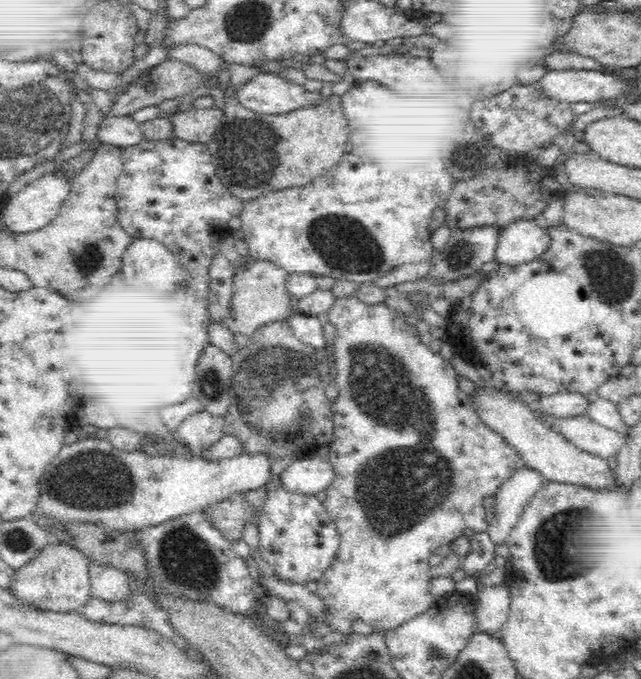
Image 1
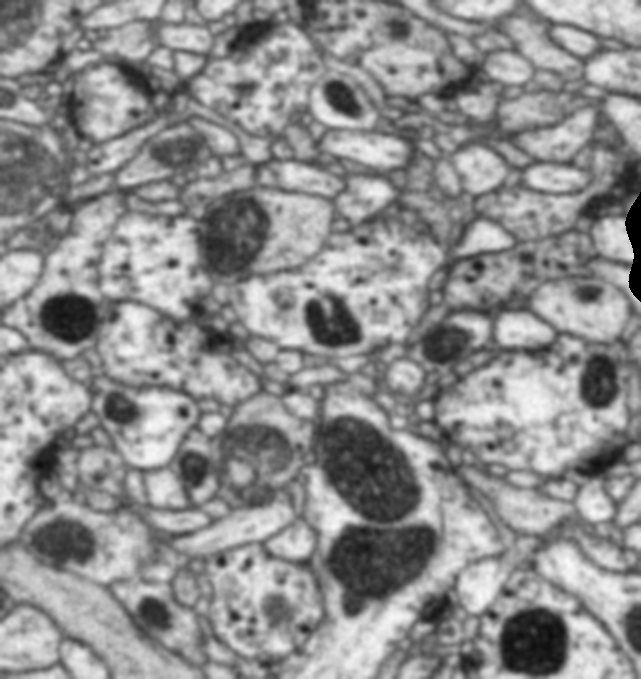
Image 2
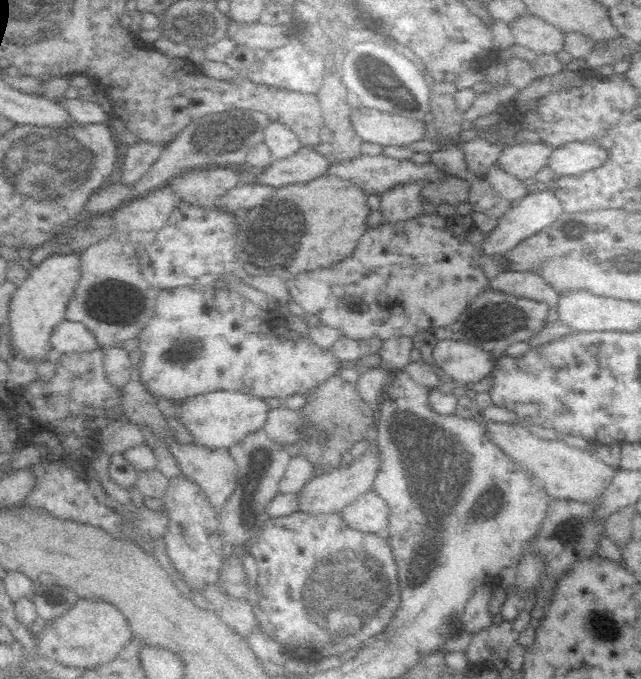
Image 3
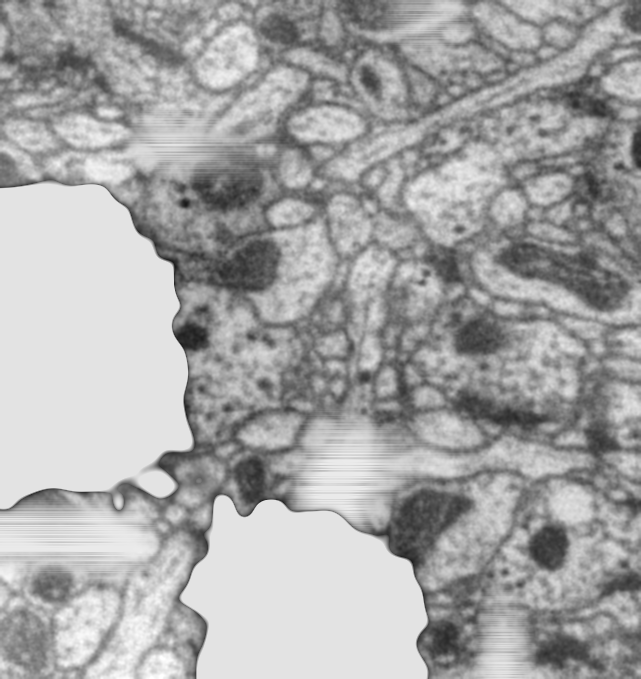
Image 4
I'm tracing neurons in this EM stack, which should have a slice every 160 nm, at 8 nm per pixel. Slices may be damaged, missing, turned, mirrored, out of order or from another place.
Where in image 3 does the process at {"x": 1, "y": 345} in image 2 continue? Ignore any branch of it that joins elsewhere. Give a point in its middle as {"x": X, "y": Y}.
{"x": 71, "y": 338}

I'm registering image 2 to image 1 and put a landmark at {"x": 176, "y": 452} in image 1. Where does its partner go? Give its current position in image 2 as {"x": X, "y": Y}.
{"x": 149, "y": 520}

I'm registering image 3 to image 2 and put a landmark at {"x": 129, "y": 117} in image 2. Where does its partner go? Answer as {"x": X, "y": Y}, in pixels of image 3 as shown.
{"x": 172, "y": 109}

